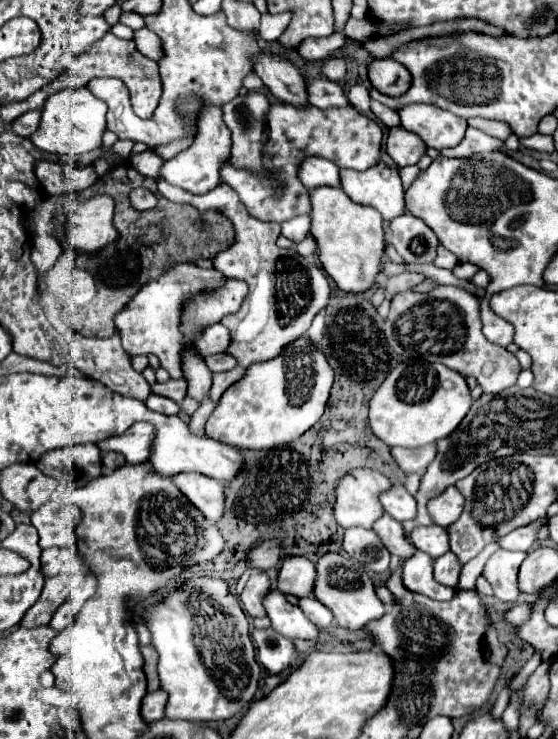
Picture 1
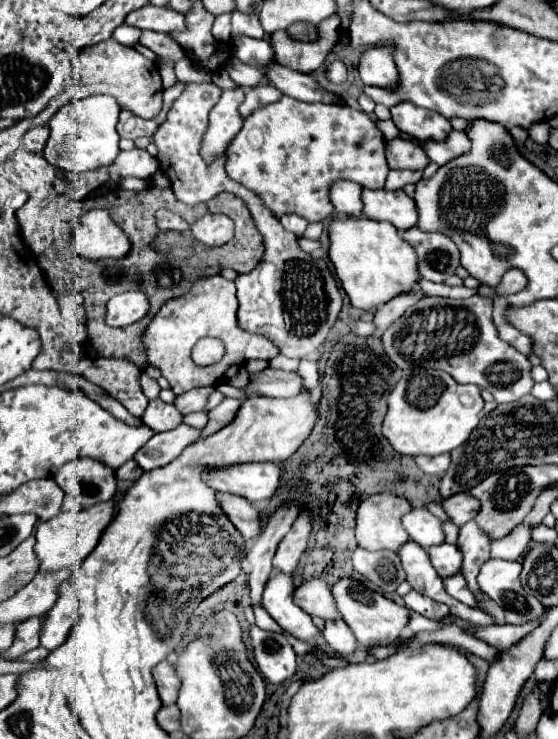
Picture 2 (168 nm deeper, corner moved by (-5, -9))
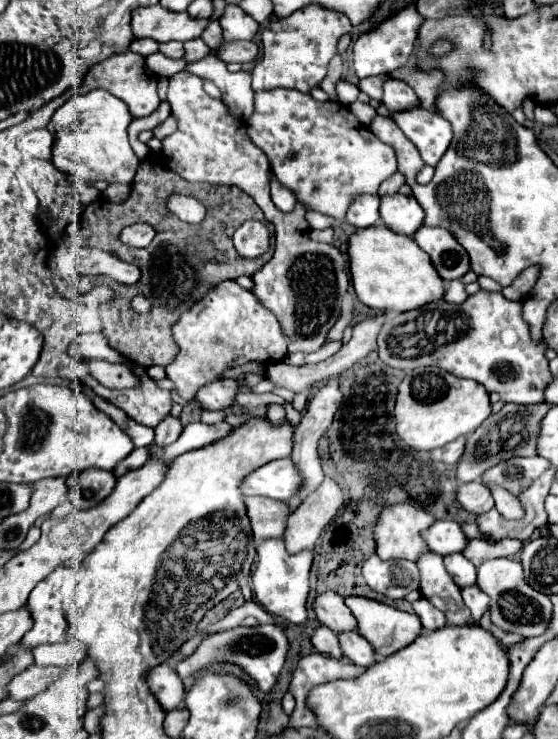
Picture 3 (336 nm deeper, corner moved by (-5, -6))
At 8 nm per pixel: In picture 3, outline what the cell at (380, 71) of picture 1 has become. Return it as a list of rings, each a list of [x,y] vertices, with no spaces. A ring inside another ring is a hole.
[[[411,6],[411,8],[401,10],[399,14],[395,14],[393,18],[389,18],[381,26],[373,28],[371,32],[361,34],[357,38],[357,42],[353,44],[353,66],[355,66],[355,74],[359,78],[377,76],[377,74],[391,74],[393,70],[397,70],[403,64],[407,64],[407,60],[409,60],[409,56],[413,52],[413,44],[415,44],[417,30],[419,30],[419,24],[421,22],[423,22],[423,18]]]

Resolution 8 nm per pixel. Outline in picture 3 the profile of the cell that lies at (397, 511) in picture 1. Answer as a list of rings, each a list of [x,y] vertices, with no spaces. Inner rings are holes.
[[[437,520],[427,530],[423,530],[423,540],[435,554],[447,556],[453,552],[463,552],[467,546],[467,536],[461,526],[453,520]]]

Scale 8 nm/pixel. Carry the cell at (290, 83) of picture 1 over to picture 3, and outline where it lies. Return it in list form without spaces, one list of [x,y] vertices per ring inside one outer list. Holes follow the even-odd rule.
[[[225,6],[225,12],[219,22],[223,28],[225,42],[255,40],[255,36],[259,34],[259,24],[249,14],[243,14],[239,6]]]

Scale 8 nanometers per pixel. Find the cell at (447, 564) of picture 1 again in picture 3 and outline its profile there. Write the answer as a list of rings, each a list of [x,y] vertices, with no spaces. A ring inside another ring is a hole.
[[[465,586],[465,588],[461,588],[461,594],[463,594],[463,600],[465,600],[467,608],[471,610],[471,618],[479,620],[489,606],[487,594],[481,592],[477,586]]]

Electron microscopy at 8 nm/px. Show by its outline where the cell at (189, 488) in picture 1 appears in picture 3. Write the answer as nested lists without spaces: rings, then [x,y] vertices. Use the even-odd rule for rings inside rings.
[[[245,496],[243,502],[251,522],[255,546],[269,538],[281,537],[289,518],[289,508],[285,502],[275,502],[261,496]]]

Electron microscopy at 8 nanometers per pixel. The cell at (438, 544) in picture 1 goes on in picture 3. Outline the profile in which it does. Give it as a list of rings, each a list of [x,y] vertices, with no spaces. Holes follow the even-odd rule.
[[[457,552],[457,554],[447,554],[447,556],[443,558],[443,562],[445,562],[447,572],[451,574],[451,578],[455,580],[455,584],[457,584],[459,588],[475,584],[475,578],[477,578],[475,566],[473,566],[463,554],[459,554],[459,552]]]

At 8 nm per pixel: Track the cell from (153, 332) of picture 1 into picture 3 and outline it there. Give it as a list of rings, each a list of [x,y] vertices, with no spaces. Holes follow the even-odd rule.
[[[233,280],[219,282],[183,312],[173,324],[171,336],[179,346],[179,352],[165,370],[167,378],[177,388],[177,396],[183,400],[193,400],[203,384],[217,380],[229,368],[247,362],[271,364],[283,361],[287,356],[287,342],[277,318],[265,306],[259,306],[259,300],[249,290],[243,290]]]

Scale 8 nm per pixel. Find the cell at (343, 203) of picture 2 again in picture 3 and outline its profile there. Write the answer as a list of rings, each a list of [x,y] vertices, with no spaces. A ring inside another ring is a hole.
[[[357,194],[351,202],[345,220],[357,228],[367,228],[379,222],[379,196]]]

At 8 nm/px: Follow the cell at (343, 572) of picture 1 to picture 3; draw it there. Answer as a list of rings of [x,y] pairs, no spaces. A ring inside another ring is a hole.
[[[345,596],[345,604],[357,618],[357,632],[373,646],[373,650],[379,656],[389,656],[401,650],[403,646],[411,644],[419,636],[421,622],[419,618],[415,618],[415,614],[397,610],[395,606],[389,606],[389,604],[383,604],[373,598],[365,598],[365,596]]]

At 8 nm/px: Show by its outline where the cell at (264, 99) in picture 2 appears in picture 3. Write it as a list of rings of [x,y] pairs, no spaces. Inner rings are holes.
[[[305,6],[289,18],[271,20],[261,34],[263,58],[253,68],[253,90],[287,86],[311,92],[325,78],[329,62],[337,54],[337,40],[347,32],[351,32],[349,18],[339,12],[323,10],[321,6]]]

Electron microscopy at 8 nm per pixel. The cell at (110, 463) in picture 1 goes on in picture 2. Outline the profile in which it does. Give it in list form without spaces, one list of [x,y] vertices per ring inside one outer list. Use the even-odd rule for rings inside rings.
[[[131,459],[131,461],[127,461],[125,465],[121,465],[119,469],[115,469],[115,477],[117,477],[117,481],[121,481],[121,483],[133,483],[133,481],[137,481],[139,477],[141,477],[141,469],[139,469],[139,465]]]

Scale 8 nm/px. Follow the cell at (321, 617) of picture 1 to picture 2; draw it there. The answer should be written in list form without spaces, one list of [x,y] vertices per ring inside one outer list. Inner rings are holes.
[[[343,619],[327,621],[325,631],[323,631],[323,637],[325,637],[327,645],[329,645],[337,655],[341,655],[341,657],[347,657],[347,655],[351,655],[351,653],[357,649],[355,635],[351,633],[349,625],[347,625]]]

